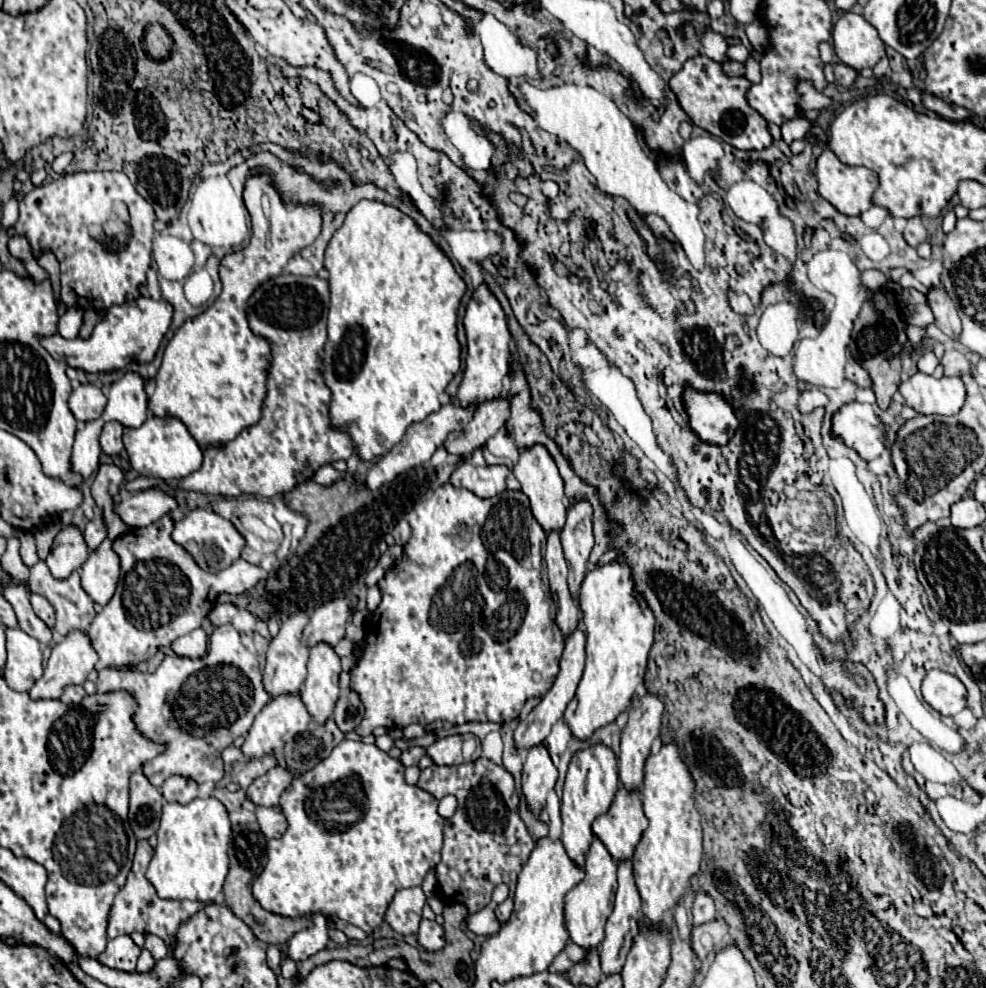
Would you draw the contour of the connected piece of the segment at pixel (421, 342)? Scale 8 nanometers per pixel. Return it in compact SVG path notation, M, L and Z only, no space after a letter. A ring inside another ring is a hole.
M360 200L346 214L342 228L334 232L334 236L326 248L324 266L330 272L328 282L330 282L330 294L332 294L332 304L330 304L330 312L328 312L328 342L324 344L324 358L322 358L322 378L332 392L328 418L330 418L330 426L334 430L342 430L344 434L350 434L358 458L370 462L378 456L388 454L392 450L392 446L396 446L402 440L406 428L412 422L422 422L424 418L428 418L430 414L440 410L440 394L446 390L446 386L450 384L454 374L460 370L460 344L456 338L456 320L458 320L456 310L466 292L466 284L456 274L448 256L406 214L402 214L394 206L386 206L386 204L374 202L374 200Z

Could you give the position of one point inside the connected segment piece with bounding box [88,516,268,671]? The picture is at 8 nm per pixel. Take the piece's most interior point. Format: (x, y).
(152, 563)

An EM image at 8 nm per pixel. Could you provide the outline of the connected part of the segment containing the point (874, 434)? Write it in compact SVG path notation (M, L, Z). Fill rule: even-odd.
M850 402L832 418L832 432L864 460L880 458L886 448L888 426L874 414L870 404Z

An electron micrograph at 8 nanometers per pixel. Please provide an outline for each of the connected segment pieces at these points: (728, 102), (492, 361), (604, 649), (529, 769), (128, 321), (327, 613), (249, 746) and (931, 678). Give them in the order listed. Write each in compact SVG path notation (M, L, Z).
M696 56L684 64L684 68L672 76L670 88L678 96L682 110L690 116L690 120L708 130L710 134L722 138L724 142L732 144L738 150L764 150L772 144L772 136L768 132L766 120L748 106L744 94L750 88L746 78L728 78L722 72L722 64L706 58Z
M480 284L472 294L472 300L468 302L466 316L464 316L464 330L468 340L468 354L466 354L464 378L458 386L458 404L462 408L468 408L468 406L478 406L482 402L488 402L490 398L498 398L502 390L502 380L510 370L508 364L510 364L512 336L508 332L502 308L486 284Z
M610 562L602 568L590 570L582 582L578 602L580 602L582 624L586 628L586 668L578 684L576 696L572 698L572 702L568 704L564 712L564 720L572 736L586 742L590 734L594 734L594 730L608 726L622 712L630 708L636 688L644 682L646 668L648 668L648 654L654 644L654 614L650 612L646 602L634 592L632 574L624 562Z
M544 746L530 748L522 772L522 794L526 798L528 810L542 812L546 808L548 792L554 790L556 780L558 770L550 760L548 750Z
M140 296L138 300L120 304L120 306L110 306L102 320L94 326L94 334L86 340L74 338L66 340L60 334L54 334L50 338L42 338L40 344L56 358L64 360L68 366L84 370L84 372L114 372L126 368L132 360L138 364L152 362L168 328L172 322L172 306L164 300L152 300Z
M336 598L316 608L304 628L302 642L306 642L308 648L316 646L318 642L336 646L344 638L344 626L352 614L350 610L354 602L356 598Z
M278 696L272 698L264 708L262 714L258 714L258 718L254 720L254 726L250 728L244 744L242 744L242 754L248 758L264 758L266 754L272 754L278 748L284 748L286 740L292 740L296 734L304 732L310 724L310 714L306 712L304 704L300 702L300 696Z
M930 670L922 682L924 700L942 716L956 716L966 708L966 686L948 672Z

